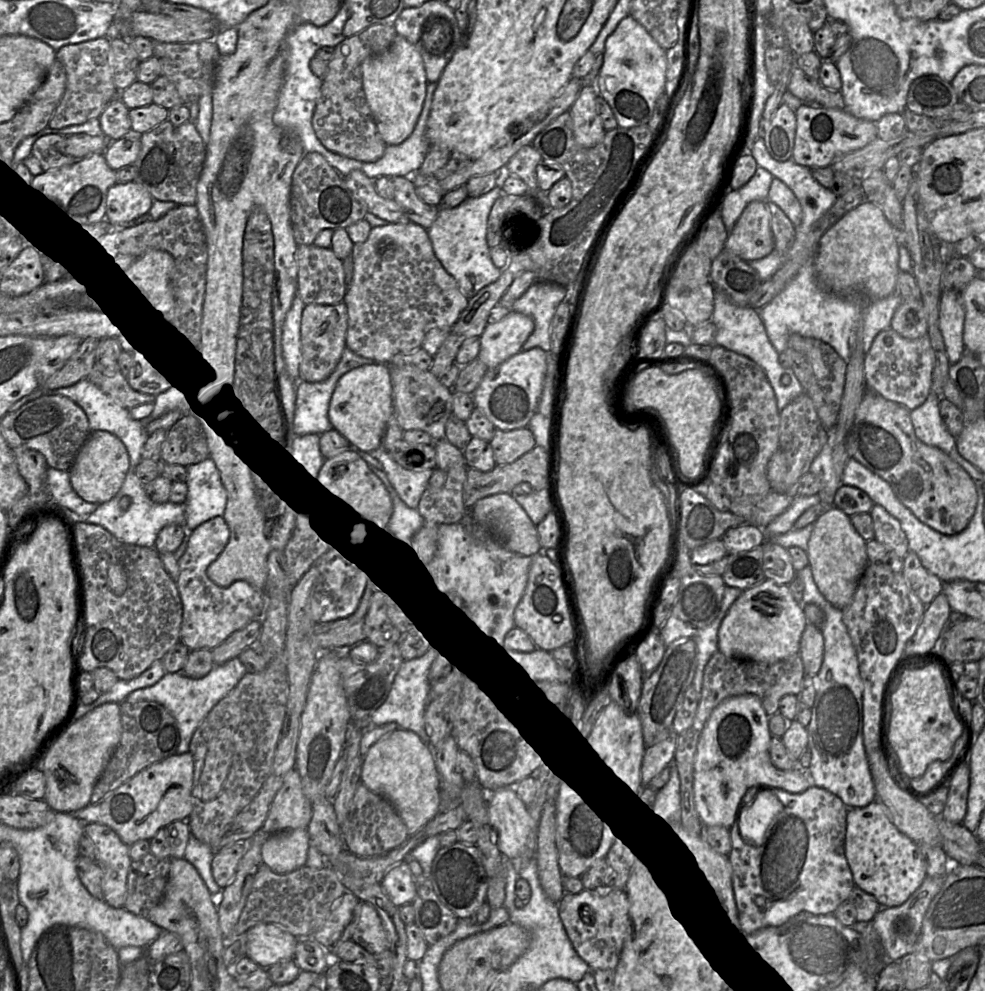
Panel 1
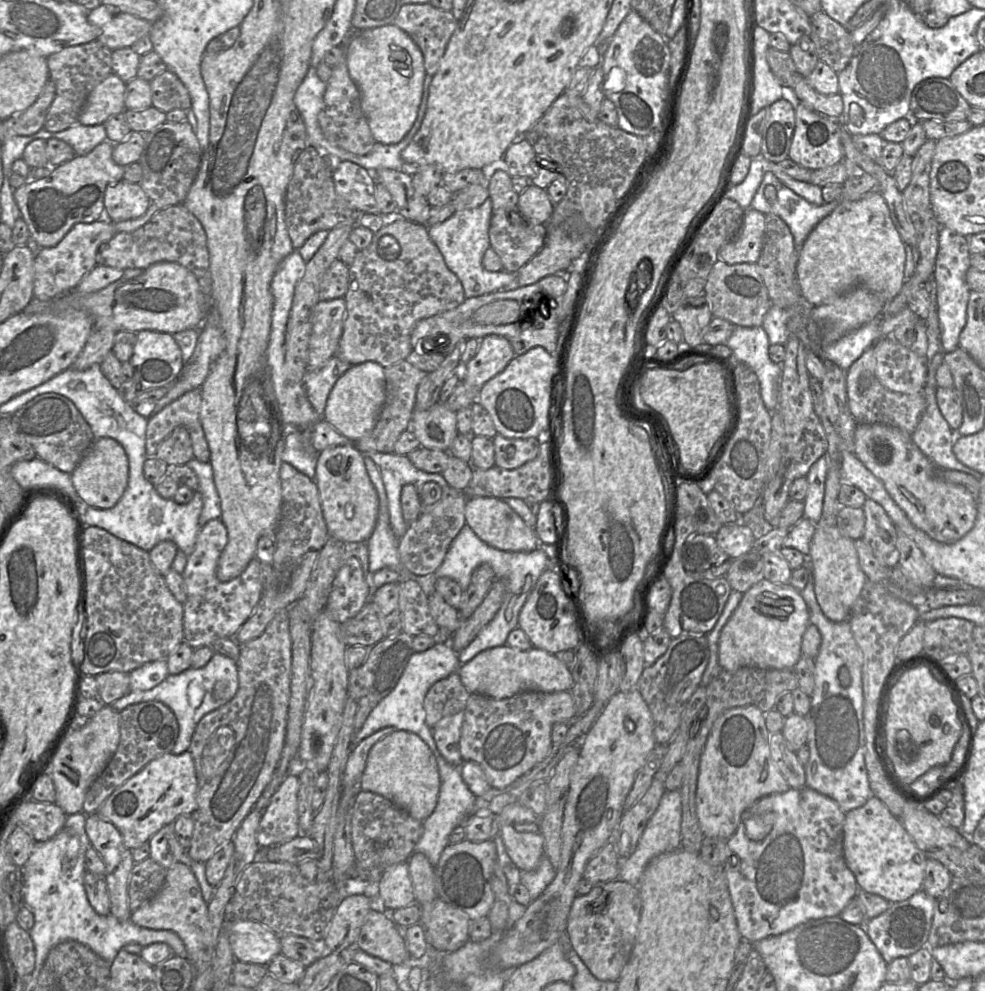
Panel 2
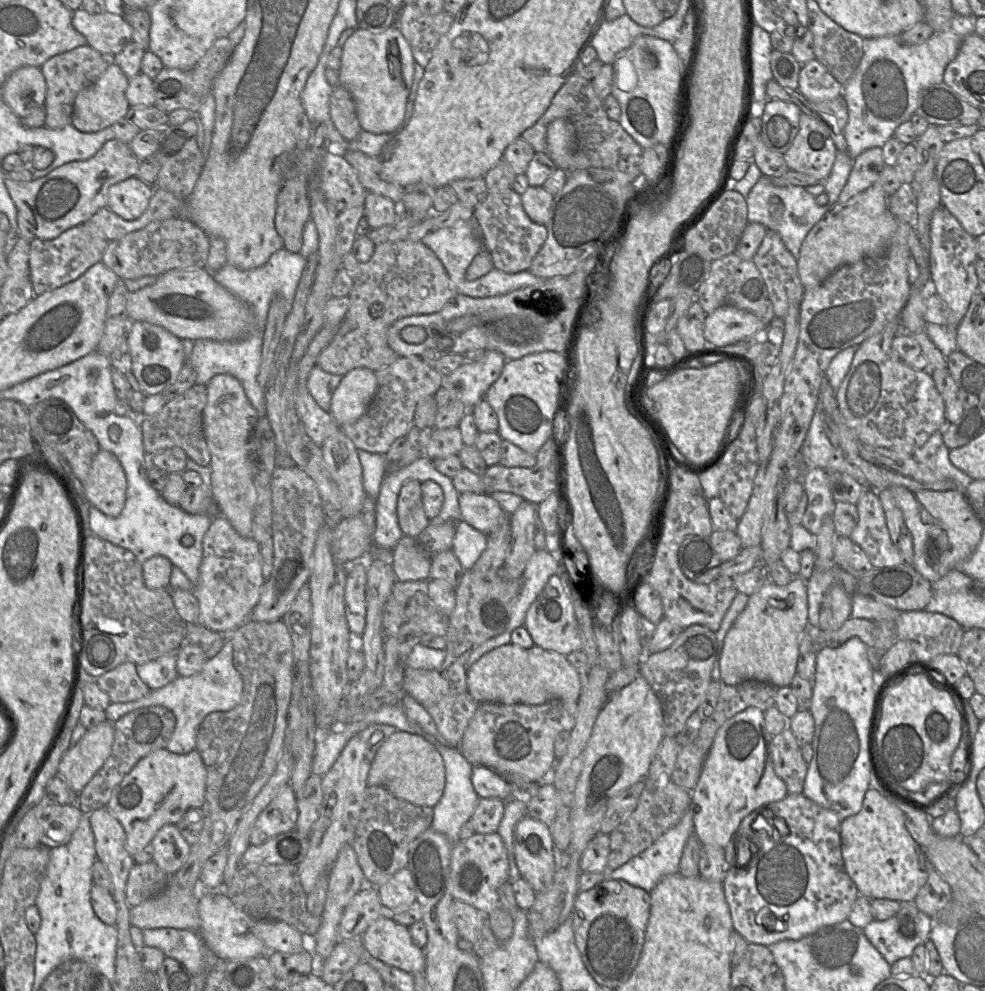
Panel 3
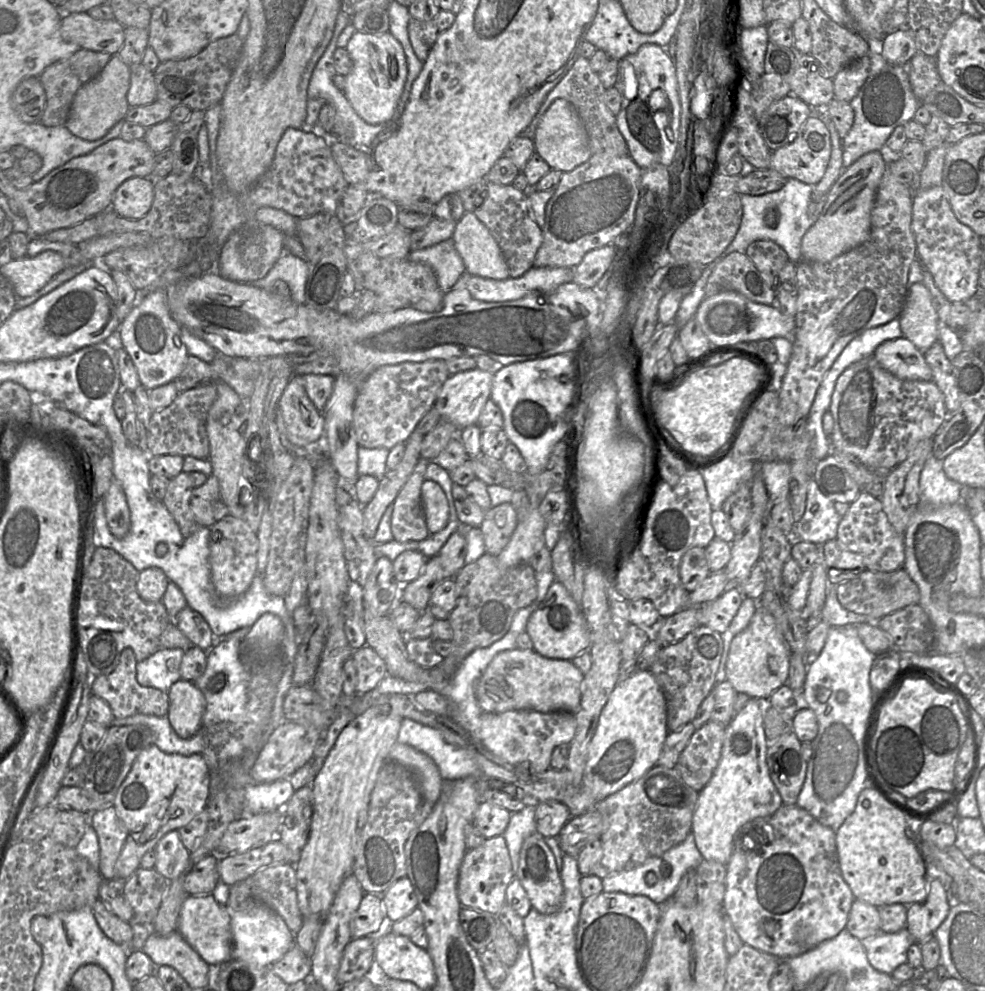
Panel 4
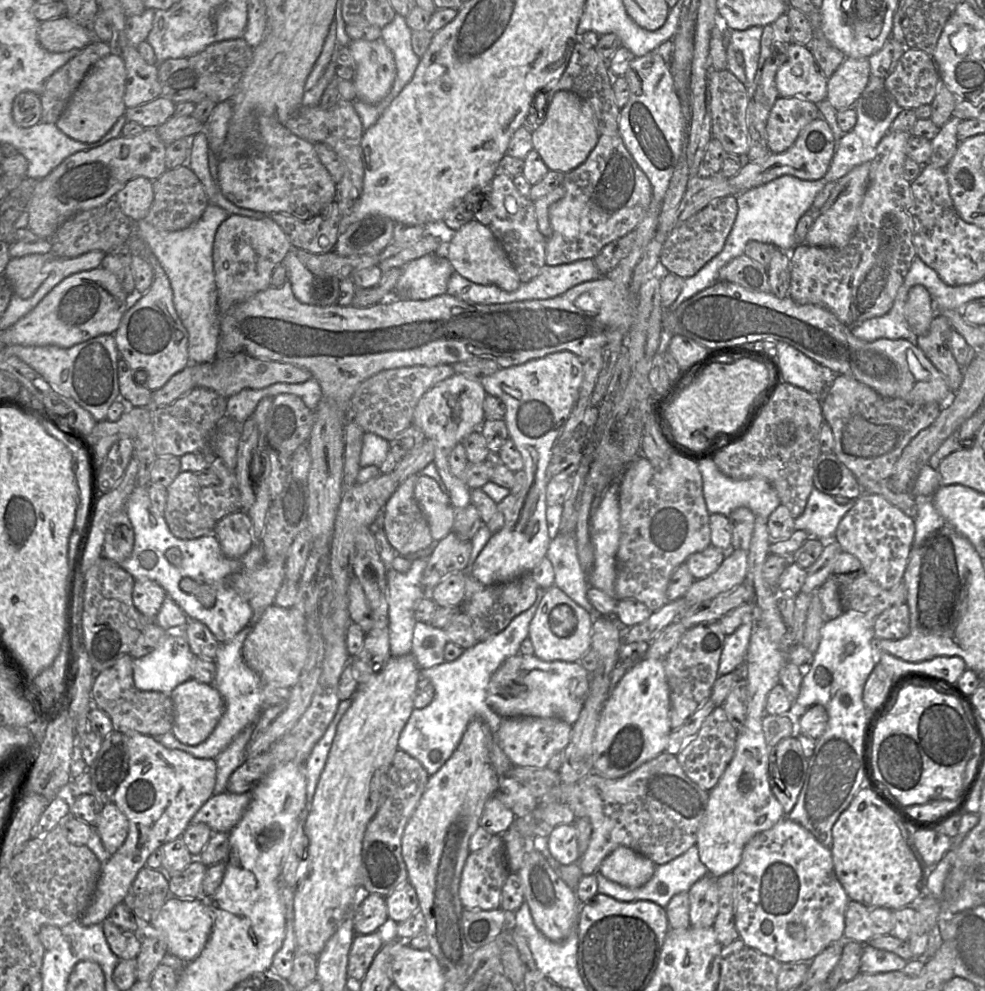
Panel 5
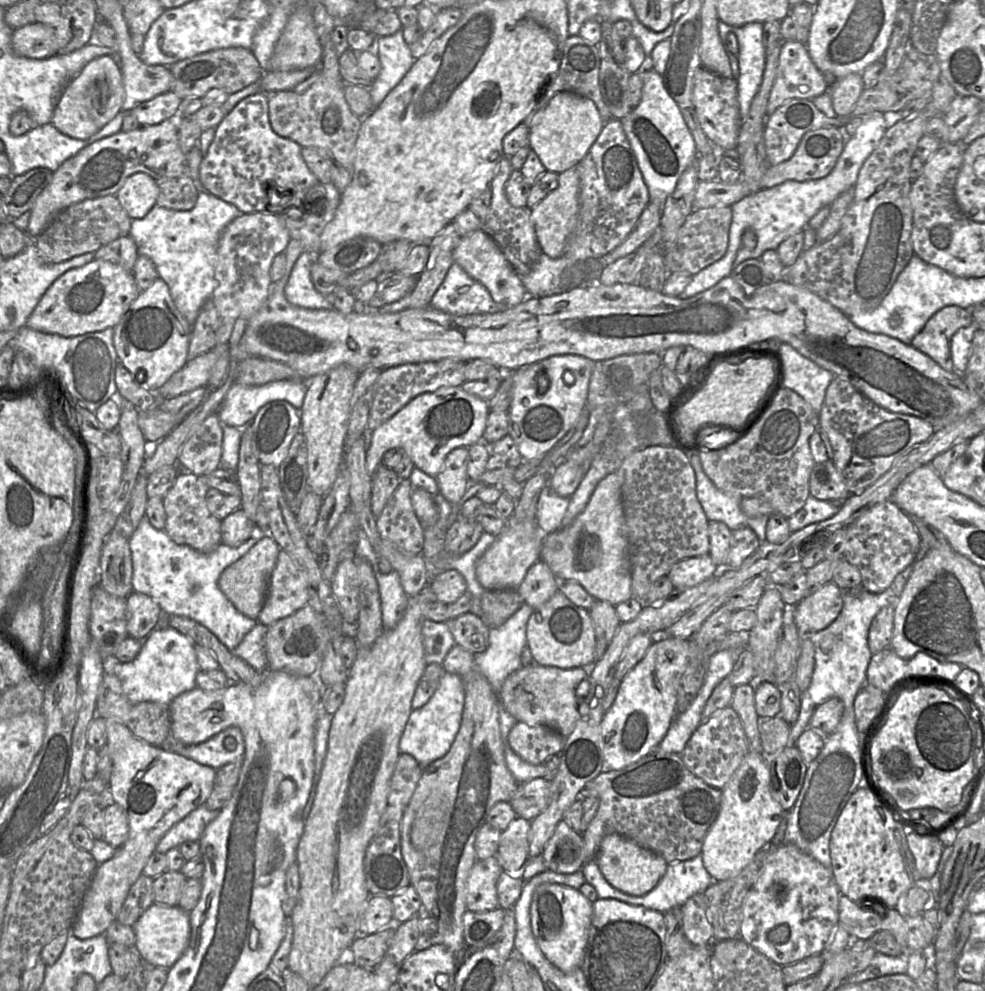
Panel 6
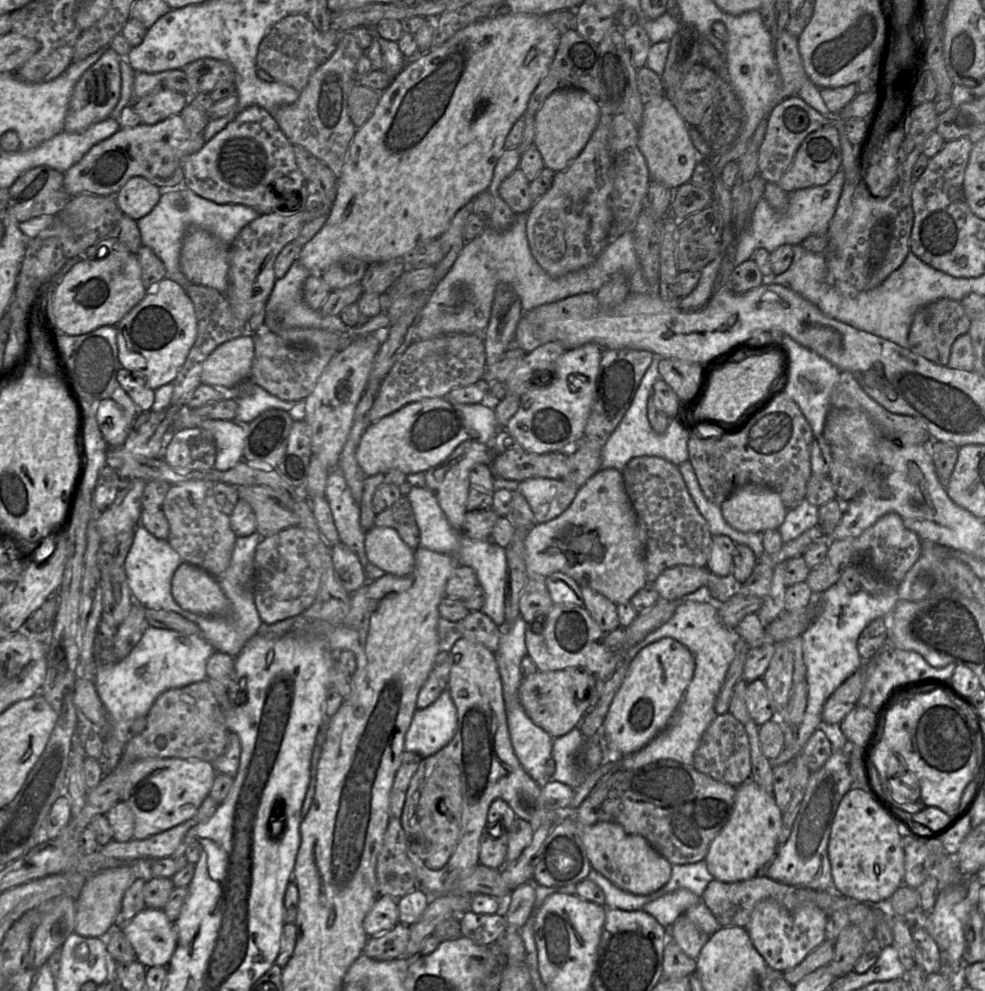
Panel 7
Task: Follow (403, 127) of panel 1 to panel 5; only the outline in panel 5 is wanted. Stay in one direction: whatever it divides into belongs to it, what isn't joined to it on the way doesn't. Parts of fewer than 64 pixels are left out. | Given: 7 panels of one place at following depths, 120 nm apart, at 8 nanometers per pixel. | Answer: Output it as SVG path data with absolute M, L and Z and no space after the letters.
M382 39L354 40L348 45L356 63L352 80L357 99L369 104L380 102L391 90L396 77L396 65L391 50Z

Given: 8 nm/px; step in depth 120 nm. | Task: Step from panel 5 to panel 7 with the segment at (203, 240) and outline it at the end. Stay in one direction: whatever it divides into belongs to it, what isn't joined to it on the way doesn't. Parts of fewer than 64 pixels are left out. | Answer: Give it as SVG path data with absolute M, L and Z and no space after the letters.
M192 190L170 191L161 194L156 206L146 216L136 220L142 245L150 247L161 259L166 268L166 278L180 284L184 290L189 284L180 269L180 253L187 229L200 227L231 245L241 229L256 219L260 214L250 207L241 204L217 204L198 196Z

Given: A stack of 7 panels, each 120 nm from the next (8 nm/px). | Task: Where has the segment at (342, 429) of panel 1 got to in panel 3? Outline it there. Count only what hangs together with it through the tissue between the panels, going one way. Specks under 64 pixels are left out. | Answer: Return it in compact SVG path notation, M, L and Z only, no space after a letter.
M357 368L343 376L335 390L330 415L342 427L358 420L366 411L377 389L375 372Z

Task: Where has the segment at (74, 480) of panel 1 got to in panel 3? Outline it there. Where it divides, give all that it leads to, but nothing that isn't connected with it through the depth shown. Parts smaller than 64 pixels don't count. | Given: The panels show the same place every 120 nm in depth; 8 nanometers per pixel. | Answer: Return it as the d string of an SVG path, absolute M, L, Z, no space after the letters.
M100 449L94 457L88 476L81 481L89 503L109 517L118 517L126 502L127 478L117 457Z

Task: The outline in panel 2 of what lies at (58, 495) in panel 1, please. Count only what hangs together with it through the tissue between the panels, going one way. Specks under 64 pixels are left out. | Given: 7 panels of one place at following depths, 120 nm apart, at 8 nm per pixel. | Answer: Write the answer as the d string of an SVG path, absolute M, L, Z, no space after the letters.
M37 457L15 463L11 474L22 488L48 488L62 493L80 513L81 509L89 507L76 492L71 474Z

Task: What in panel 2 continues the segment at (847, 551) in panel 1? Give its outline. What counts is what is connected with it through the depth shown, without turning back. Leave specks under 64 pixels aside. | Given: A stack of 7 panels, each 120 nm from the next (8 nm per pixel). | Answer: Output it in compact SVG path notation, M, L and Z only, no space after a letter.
M836 525L816 526L807 556L814 575L814 592L823 614L832 622L848 621L867 578L859 565L854 540L844 537Z

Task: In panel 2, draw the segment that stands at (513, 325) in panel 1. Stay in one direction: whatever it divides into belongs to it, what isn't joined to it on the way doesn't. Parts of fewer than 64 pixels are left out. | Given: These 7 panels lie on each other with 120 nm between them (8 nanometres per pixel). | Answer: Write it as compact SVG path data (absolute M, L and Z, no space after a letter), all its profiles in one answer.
M495 334L485 336L476 355L461 368L461 381L481 389L487 381L502 372L514 357L512 346L506 338Z

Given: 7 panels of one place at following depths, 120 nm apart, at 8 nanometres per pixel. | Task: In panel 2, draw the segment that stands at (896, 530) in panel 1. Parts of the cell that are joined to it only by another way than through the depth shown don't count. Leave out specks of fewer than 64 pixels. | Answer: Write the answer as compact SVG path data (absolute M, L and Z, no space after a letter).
M867 498L862 510L865 528L862 540L868 544L879 562L889 568L898 566L900 554L896 547L897 528L877 502Z

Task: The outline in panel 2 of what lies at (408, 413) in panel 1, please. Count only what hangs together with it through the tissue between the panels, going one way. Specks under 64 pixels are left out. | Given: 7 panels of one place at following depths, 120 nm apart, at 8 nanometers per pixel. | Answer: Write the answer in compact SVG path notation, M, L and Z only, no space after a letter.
M441 402L424 411L414 410L410 430L418 439L420 447L441 451L448 451L459 433L456 413Z

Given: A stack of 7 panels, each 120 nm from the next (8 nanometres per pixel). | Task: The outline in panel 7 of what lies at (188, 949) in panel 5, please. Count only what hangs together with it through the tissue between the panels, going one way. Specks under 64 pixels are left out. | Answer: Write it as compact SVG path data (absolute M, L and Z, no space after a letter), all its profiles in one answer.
M145 908L121 930L146 968L167 967L177 946L177 932L163 909Z

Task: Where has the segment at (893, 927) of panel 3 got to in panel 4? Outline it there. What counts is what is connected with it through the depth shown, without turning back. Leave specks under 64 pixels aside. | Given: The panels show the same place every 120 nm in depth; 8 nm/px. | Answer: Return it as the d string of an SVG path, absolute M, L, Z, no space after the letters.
M907 928L896 933L879 932L861 942L870 965L888 975L898 966L907 963L907 951L916 943Z

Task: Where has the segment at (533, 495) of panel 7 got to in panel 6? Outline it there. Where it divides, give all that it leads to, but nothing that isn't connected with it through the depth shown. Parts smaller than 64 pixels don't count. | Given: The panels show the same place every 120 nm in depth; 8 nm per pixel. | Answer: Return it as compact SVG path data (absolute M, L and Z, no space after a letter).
M549 484L542 489L537 503L536 520L544 535L561 528L569 501L569 498L556 494Z

